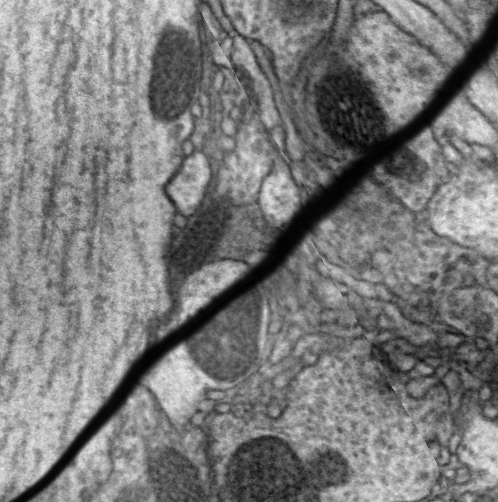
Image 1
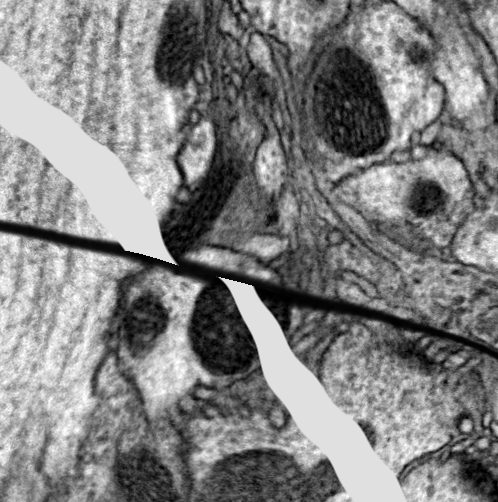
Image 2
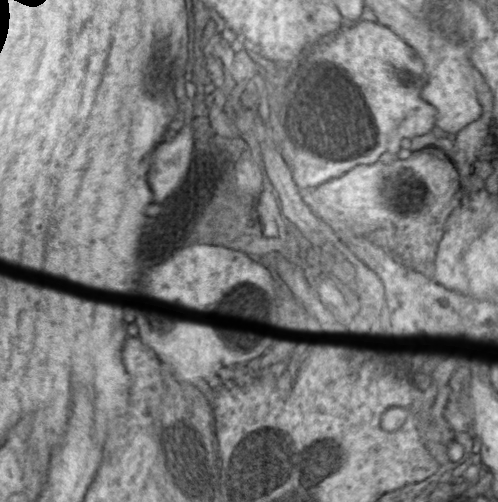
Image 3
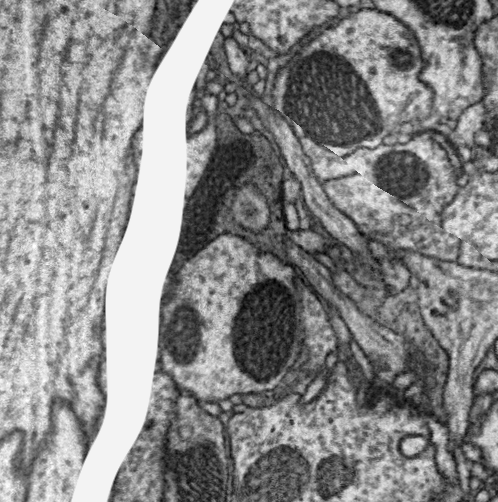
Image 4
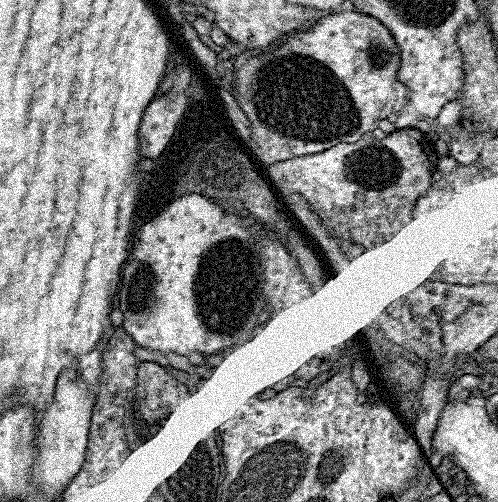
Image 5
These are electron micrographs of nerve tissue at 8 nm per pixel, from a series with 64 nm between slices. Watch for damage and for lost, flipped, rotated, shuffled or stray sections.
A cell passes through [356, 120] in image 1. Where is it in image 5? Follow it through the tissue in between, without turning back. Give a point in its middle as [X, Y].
[322, 92]

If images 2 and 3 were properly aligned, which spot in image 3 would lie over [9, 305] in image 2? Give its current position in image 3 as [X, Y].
[14, 293]

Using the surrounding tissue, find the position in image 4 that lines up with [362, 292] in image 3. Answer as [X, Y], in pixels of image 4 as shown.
[387, 285]

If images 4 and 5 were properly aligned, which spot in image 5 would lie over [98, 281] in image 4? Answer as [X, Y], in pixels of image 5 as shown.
[111, 260]

